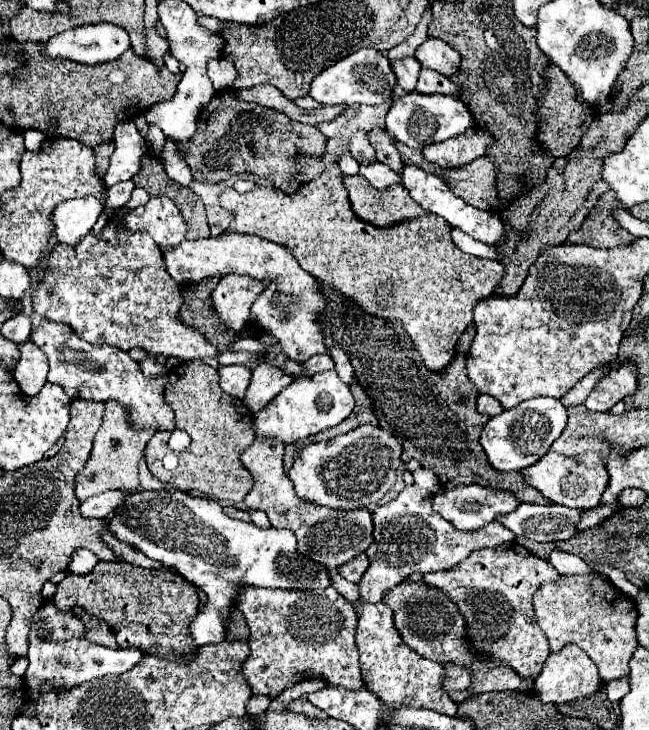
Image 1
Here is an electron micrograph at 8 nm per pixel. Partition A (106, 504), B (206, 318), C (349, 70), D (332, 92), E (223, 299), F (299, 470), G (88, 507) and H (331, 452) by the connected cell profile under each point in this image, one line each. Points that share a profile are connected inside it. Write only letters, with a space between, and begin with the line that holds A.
A G
B
C D
E
F H

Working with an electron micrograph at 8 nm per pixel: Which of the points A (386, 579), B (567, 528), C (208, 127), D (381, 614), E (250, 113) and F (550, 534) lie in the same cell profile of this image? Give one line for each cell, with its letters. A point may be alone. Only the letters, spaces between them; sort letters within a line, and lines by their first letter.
A
B F
C E
D

